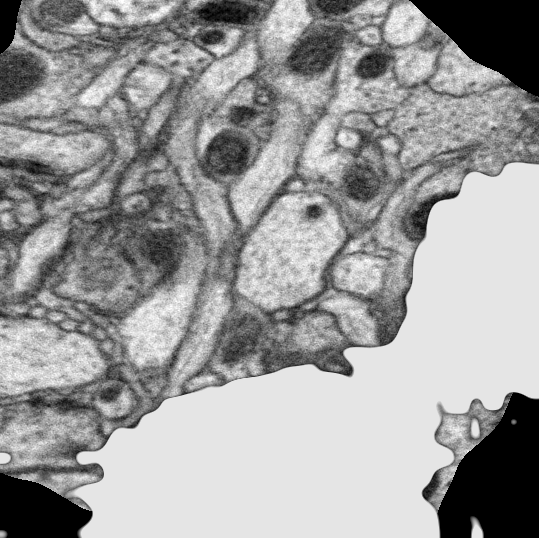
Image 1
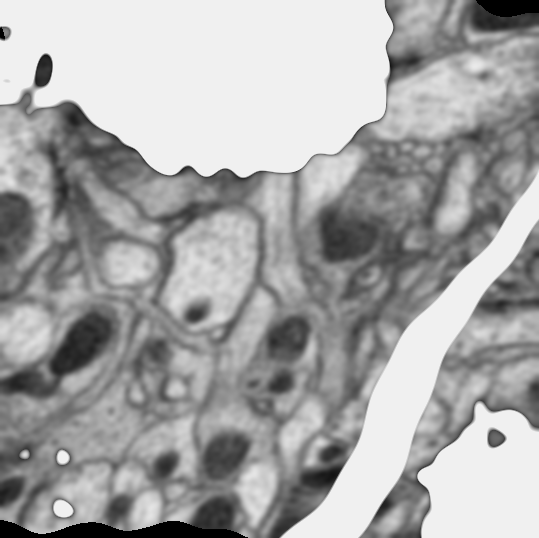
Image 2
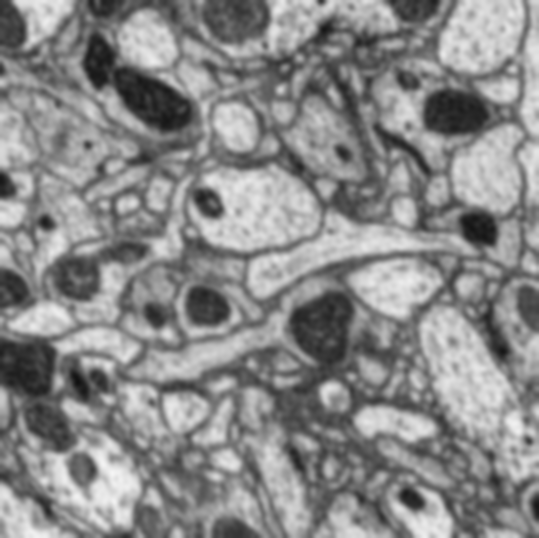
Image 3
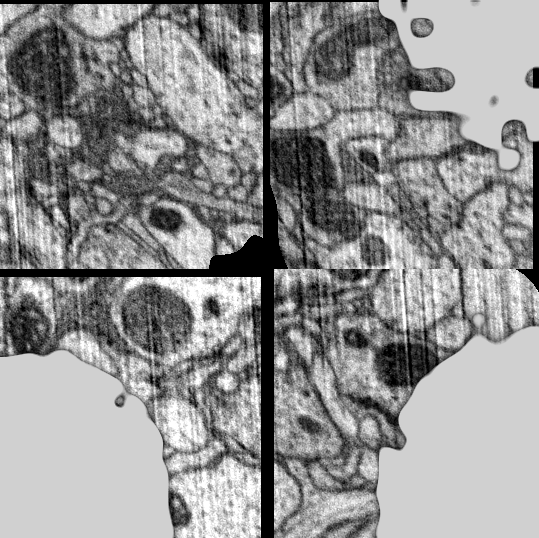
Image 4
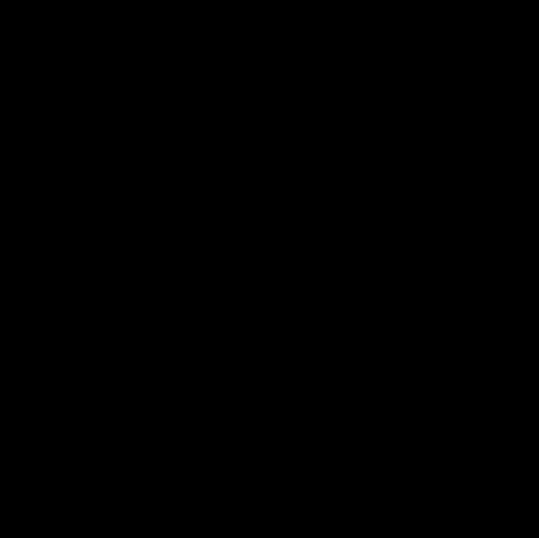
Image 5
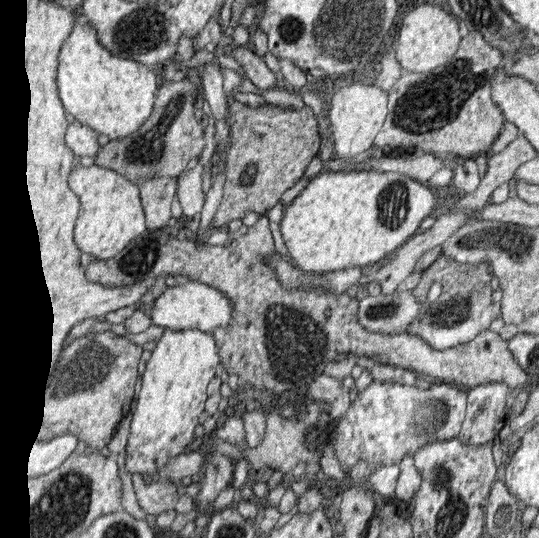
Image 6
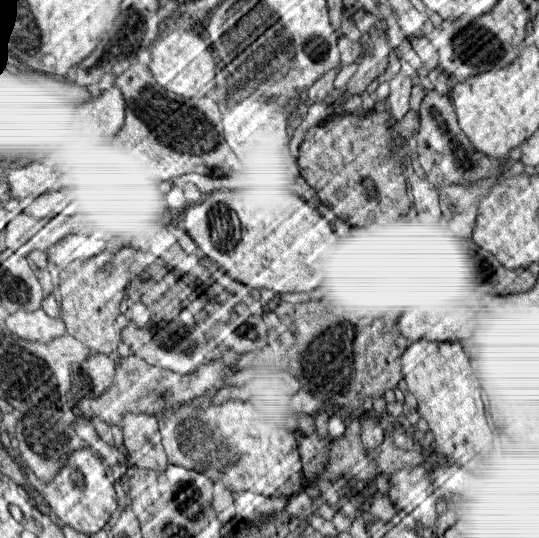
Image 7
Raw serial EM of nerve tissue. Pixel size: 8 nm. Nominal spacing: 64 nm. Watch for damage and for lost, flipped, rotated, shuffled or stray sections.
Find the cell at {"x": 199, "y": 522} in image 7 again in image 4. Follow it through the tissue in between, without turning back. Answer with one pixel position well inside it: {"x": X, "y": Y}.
{"x": 479, "y": 248}

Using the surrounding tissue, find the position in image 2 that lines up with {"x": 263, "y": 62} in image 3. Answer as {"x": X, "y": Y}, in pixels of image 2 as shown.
{"x": 62, "y": 212}

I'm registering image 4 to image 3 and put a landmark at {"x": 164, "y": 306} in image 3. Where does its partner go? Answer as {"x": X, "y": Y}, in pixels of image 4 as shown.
{"x": 418, "y": 75}

